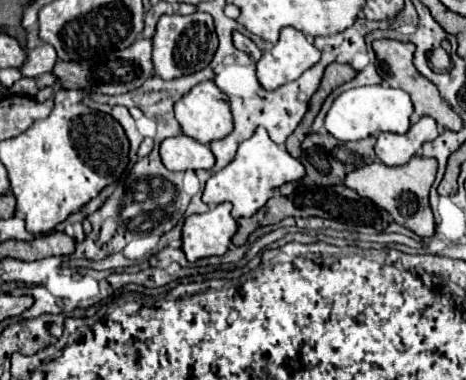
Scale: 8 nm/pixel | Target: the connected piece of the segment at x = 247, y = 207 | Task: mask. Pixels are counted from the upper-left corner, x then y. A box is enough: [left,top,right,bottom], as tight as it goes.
[203,127,305,219]

